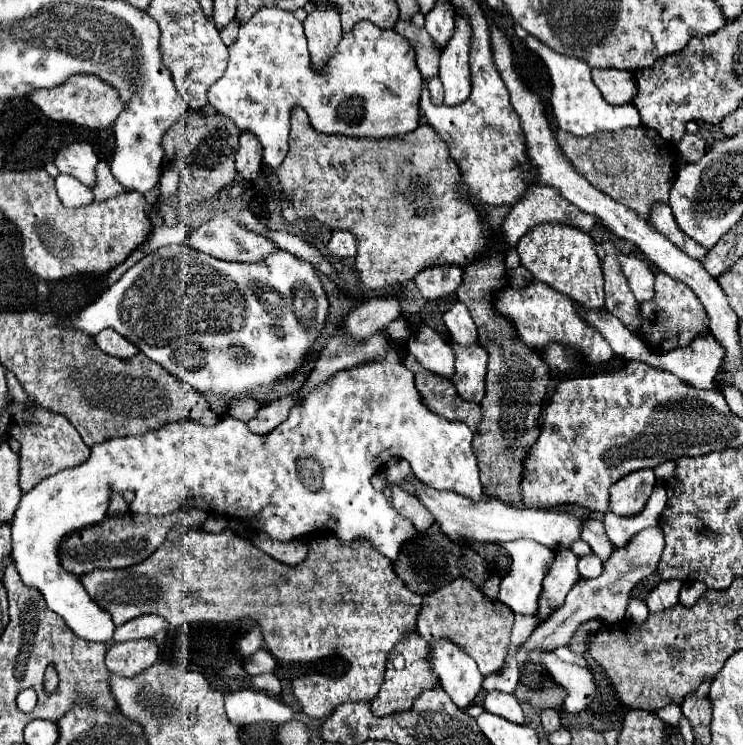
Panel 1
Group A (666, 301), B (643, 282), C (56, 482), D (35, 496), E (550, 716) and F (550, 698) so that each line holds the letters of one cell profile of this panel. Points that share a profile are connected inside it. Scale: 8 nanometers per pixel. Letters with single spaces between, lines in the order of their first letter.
A
B
C D
E
F

